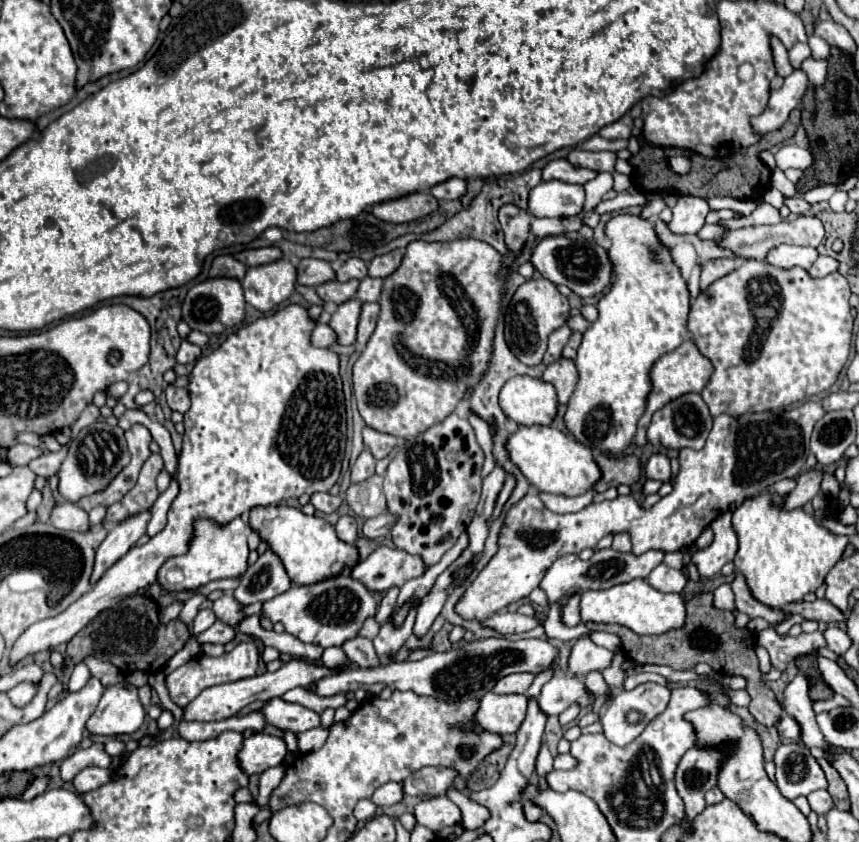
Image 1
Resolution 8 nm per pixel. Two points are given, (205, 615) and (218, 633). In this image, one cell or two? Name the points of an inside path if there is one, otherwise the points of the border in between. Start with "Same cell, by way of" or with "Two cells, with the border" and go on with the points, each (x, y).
Two cells, with the border (197, 637), (199, 634), (201, 634), (201, 632), (204, 632), (207, 628), (209, 628), (209, 626), (212, 626), (218, 619)

